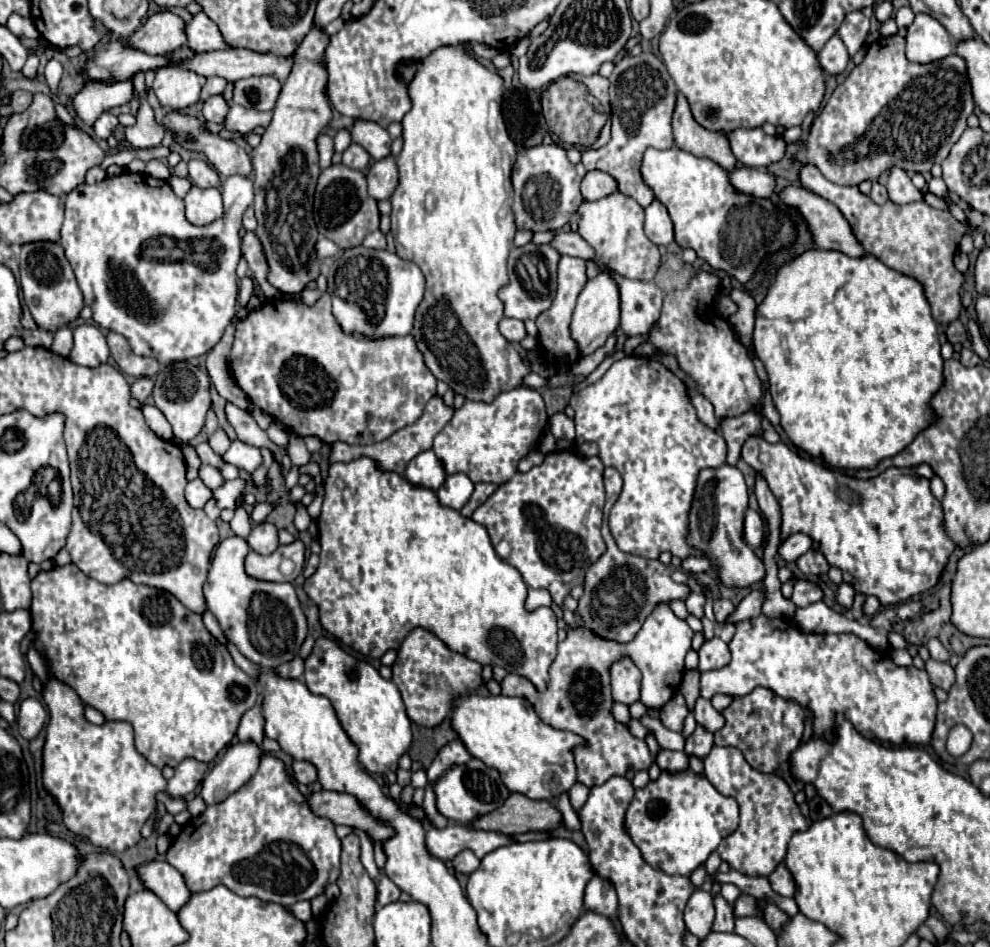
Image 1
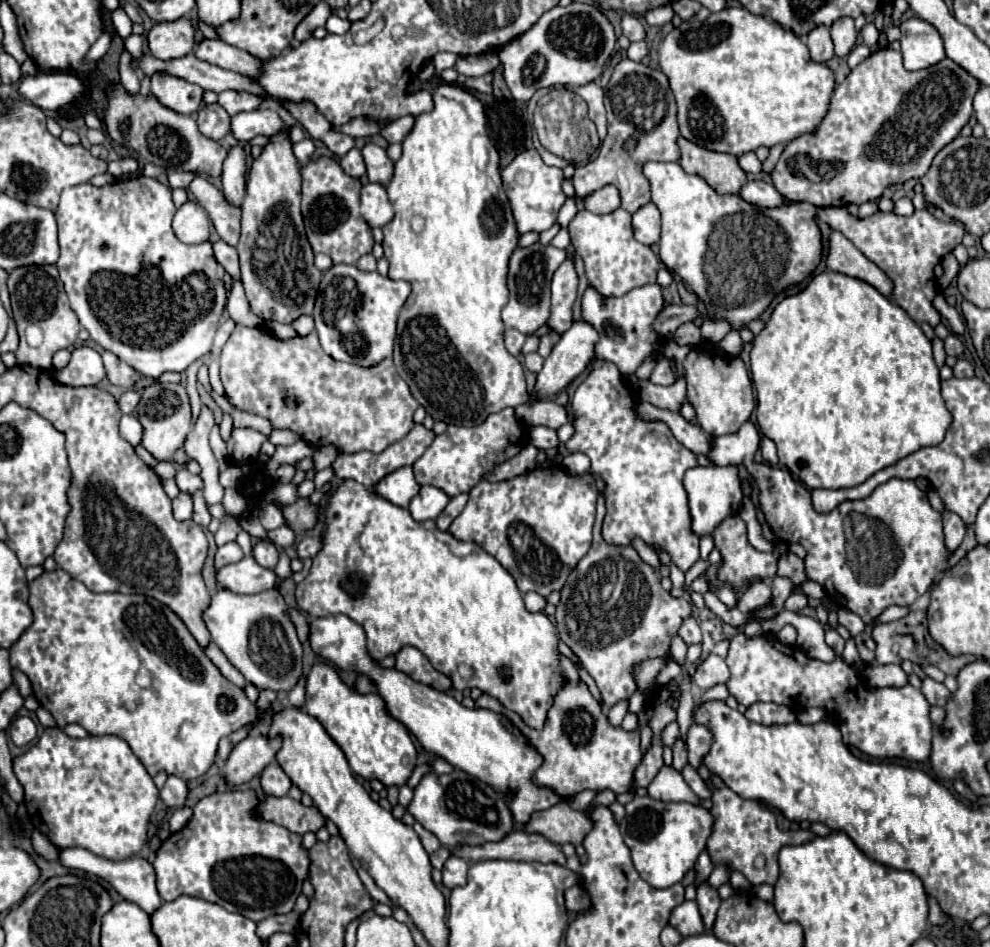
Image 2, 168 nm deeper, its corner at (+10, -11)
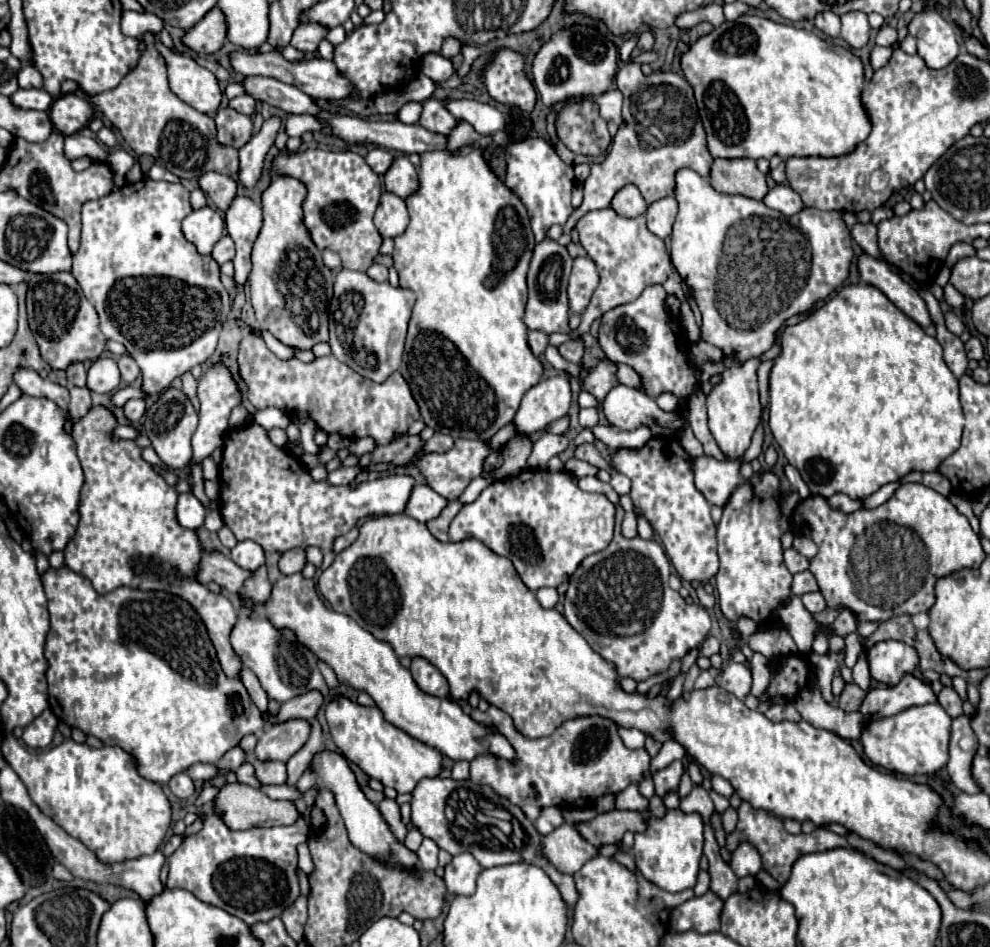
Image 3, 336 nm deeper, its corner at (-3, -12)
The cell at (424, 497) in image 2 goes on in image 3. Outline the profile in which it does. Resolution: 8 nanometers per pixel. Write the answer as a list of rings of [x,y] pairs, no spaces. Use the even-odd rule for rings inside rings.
[[[414,485],[404,513],[416,521],[426,523],[436,519],[446,505],[448,505],[448,499],[444,499],[440,493],[436,493],[428,485]]]

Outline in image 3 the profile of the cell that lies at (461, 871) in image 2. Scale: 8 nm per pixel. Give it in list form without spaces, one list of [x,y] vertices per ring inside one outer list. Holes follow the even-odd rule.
[[[460,853],[452,859],[450,865],[444,869],[444,883],[448,893],[452,895],[472,895],[476,889],[476,879],[482,867],[470,853]]]

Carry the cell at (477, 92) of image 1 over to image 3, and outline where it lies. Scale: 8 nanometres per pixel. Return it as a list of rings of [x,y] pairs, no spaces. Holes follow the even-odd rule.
[[[460,119],[456,123],[456,127],[452,129],[452,133],[446,135],[448,145],[446,149],[440,151],[426,151],[420,155],[420,167],[418,167],[418,189],[406,199],[408,205],[408,213],[410,213],[410,225],[408,229],[394,237],[394,267],[400,275],[400,285],[408,287],[416,293],[416,305],[412,309],[412,319],[410,319],[410,327],[408,327],[408,339],[406,339],[406,351],[404,351],[404,359],[402,359],[402,367],[400,373],[402,377],[408,381],[414,399],[420,405],[422,411],[422,419],[426,421],[428,427],[440,431],[440,433],[448,433],[454,439],[456,437],[464,437],[464,439],[490,439],[492,435],[496,435],[506,423],[510,423],[514,419],[514,413],[518,411],[518,405],[524,397],[524,393],[528,389],[532,389],[542,375],[542,363],[532,355],[528,341],[526,341],[526,333],[528,327],[522,323],[522,315],[524,315],[524,305],[526,305],[526,271],[528,271],[528,263],[532,257],[532,249],[534,249],[534,235],[530,229],[530,221],[528,221],[528,213],[526,207],[522,205],[522,201],[496,177],[496,173],[492,171],[492,167],[488,165],[488,161],[484,159],[484,147],[492,147],[492,145],[502,145],[506,141],[506,135],[502,131],[490,133],[490,135],[480,135],[474,131],[474,127]],[[470,145],[480,145],[478,149],[472,149],[470,153],[460,153],[460,147],[470,147]]]

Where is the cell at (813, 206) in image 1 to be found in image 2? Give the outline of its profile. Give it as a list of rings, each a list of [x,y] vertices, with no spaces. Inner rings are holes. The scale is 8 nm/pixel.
[[[841,232],[831,234],[831,246],[829,246],[829,256],[827,256],[827,266],[833,272],[859,278],[873,288],[877,288],[885,298],[891,298],[893,294],[893,282],[889,276],[873,264],[869,258],[863,256],[861,250],[853,246],[851,240],[847,240]]]

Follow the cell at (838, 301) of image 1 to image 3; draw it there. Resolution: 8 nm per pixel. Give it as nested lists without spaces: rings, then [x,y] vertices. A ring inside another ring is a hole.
[[[862,283],[848,285],[848,299],[844,299],[842,293],[836,293],[820,309],[812,311],[804,321],[786,327],[780,339],[780,347],[782,351],[774,359],[774,367],[770,371],[770,399],[768,399],[770,421],[768,423],[776,443],[784,451],[786,459],[800,471],[812,495],[830,497],[834,493],[846,493],[852,499],[864,499],[874,491],[878,491],[882,485],[890,481],[898,481],[902,475],[910,471],[936,471],[940,461],[952,455],[960,447],[964,415],[958,401],[958,379],[952,375],[952,371],[942,359],[942,345],[934,337],[926,335],[926,331],[908,315],[904,315],[880,289]]]

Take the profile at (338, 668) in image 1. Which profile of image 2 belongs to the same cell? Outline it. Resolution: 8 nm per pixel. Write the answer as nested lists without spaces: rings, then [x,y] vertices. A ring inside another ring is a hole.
[[[315,664],[307,678],[307,702],[303,710],[321,722],[325,732],[347,756],[355,774],[365,780],[377,778],[387,788],[407,784],[417,762],[417,750],[407,728],[387,714],[379,694],[361,696],[345,686],[331,666]]]

